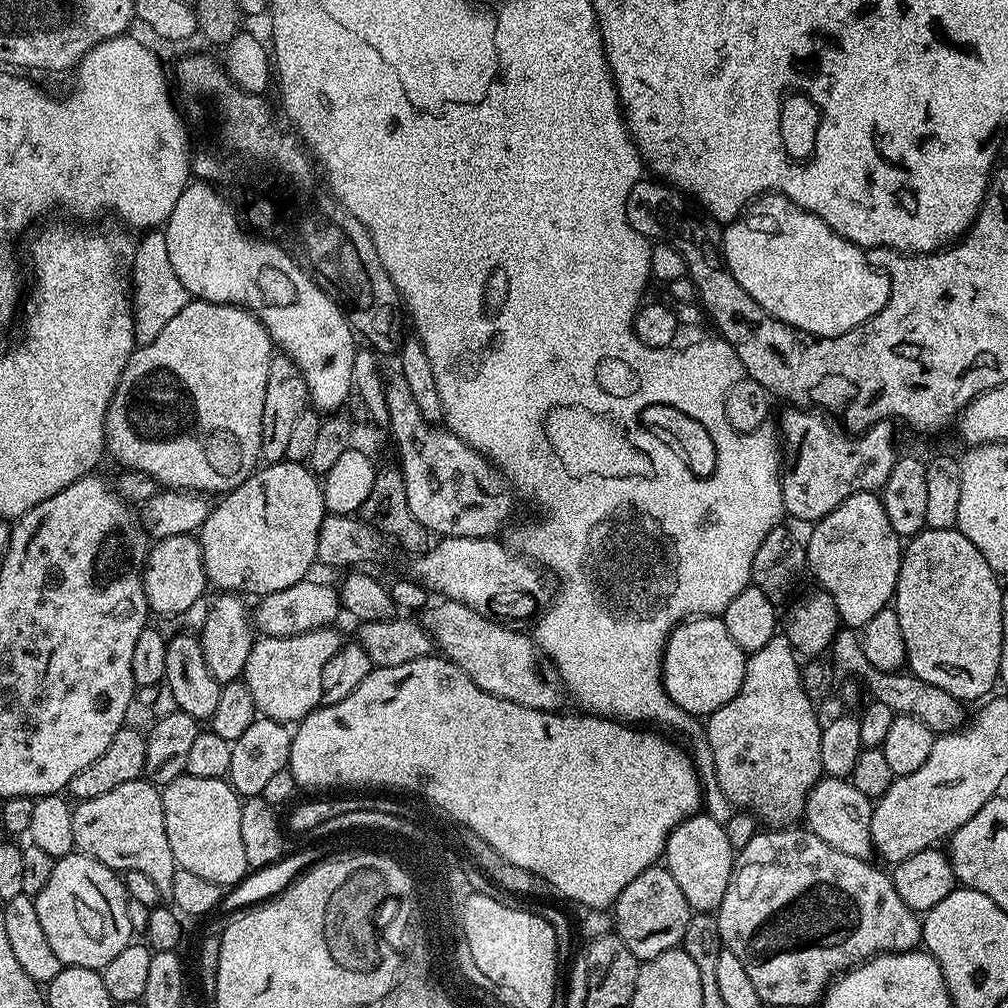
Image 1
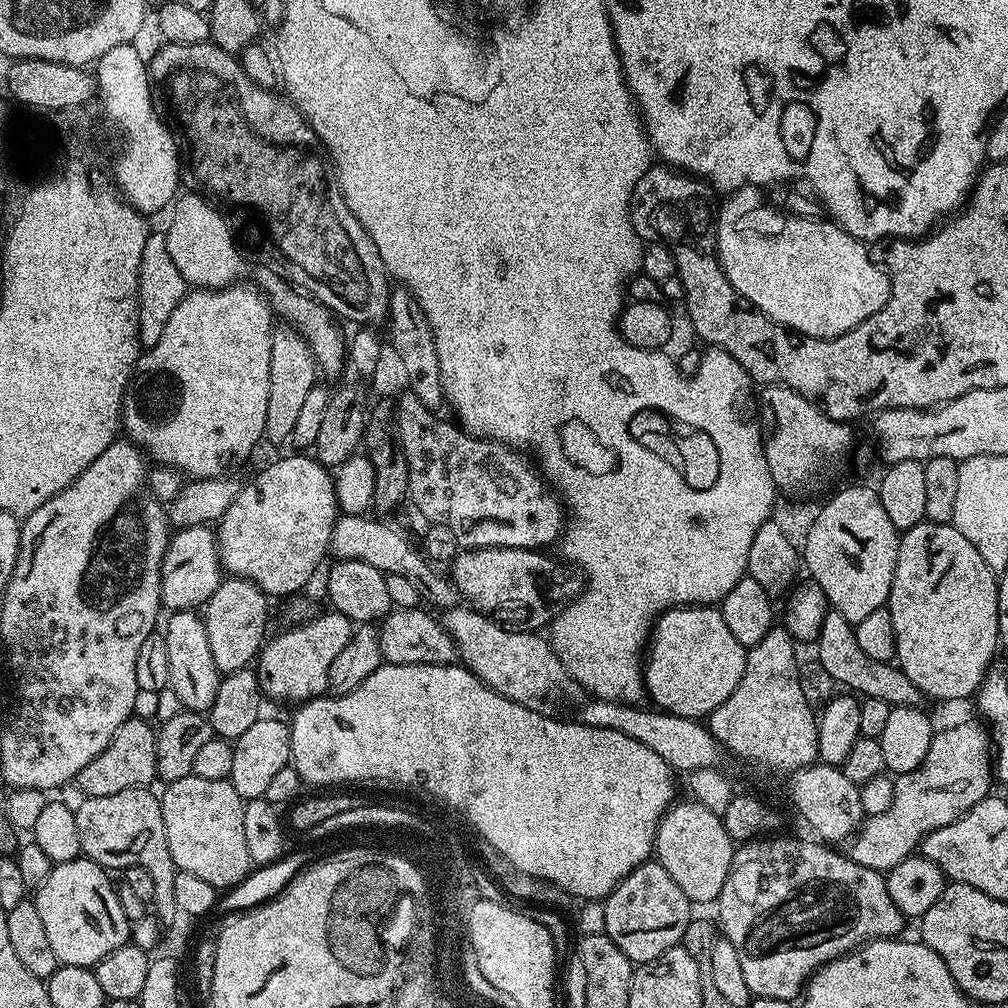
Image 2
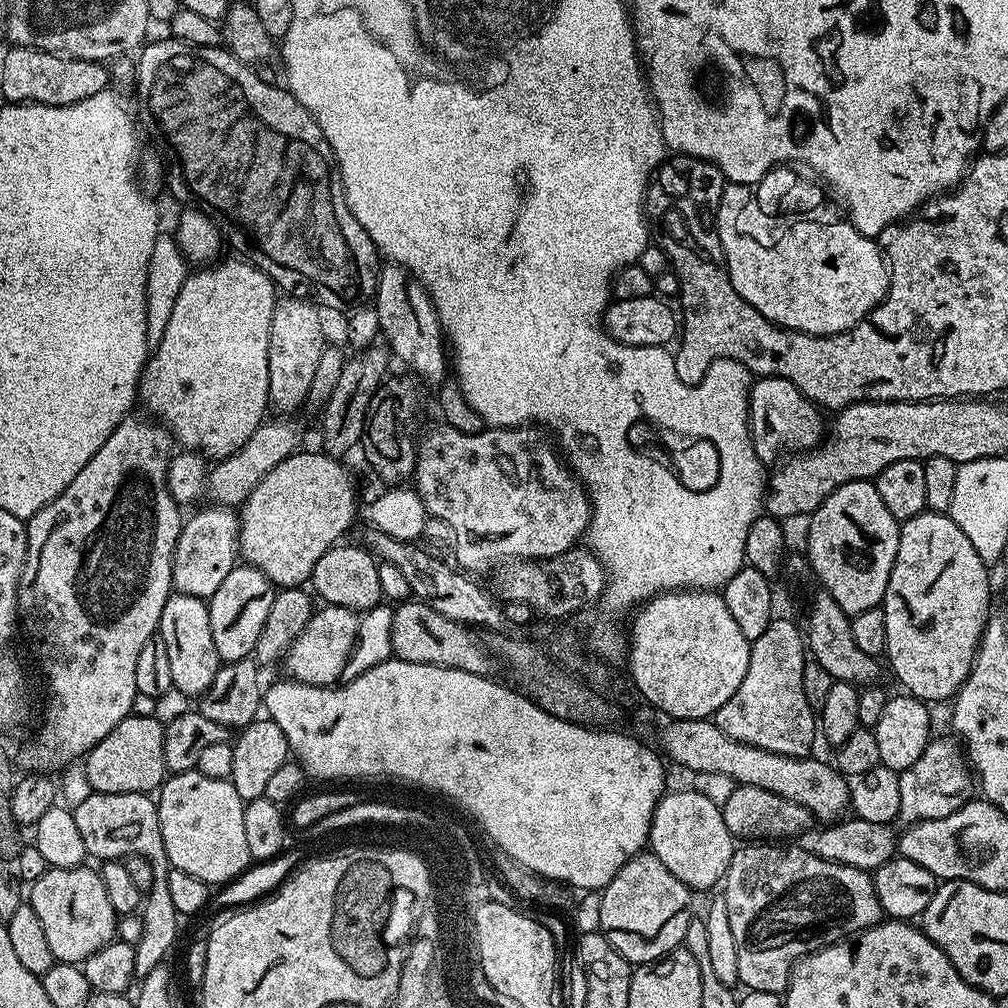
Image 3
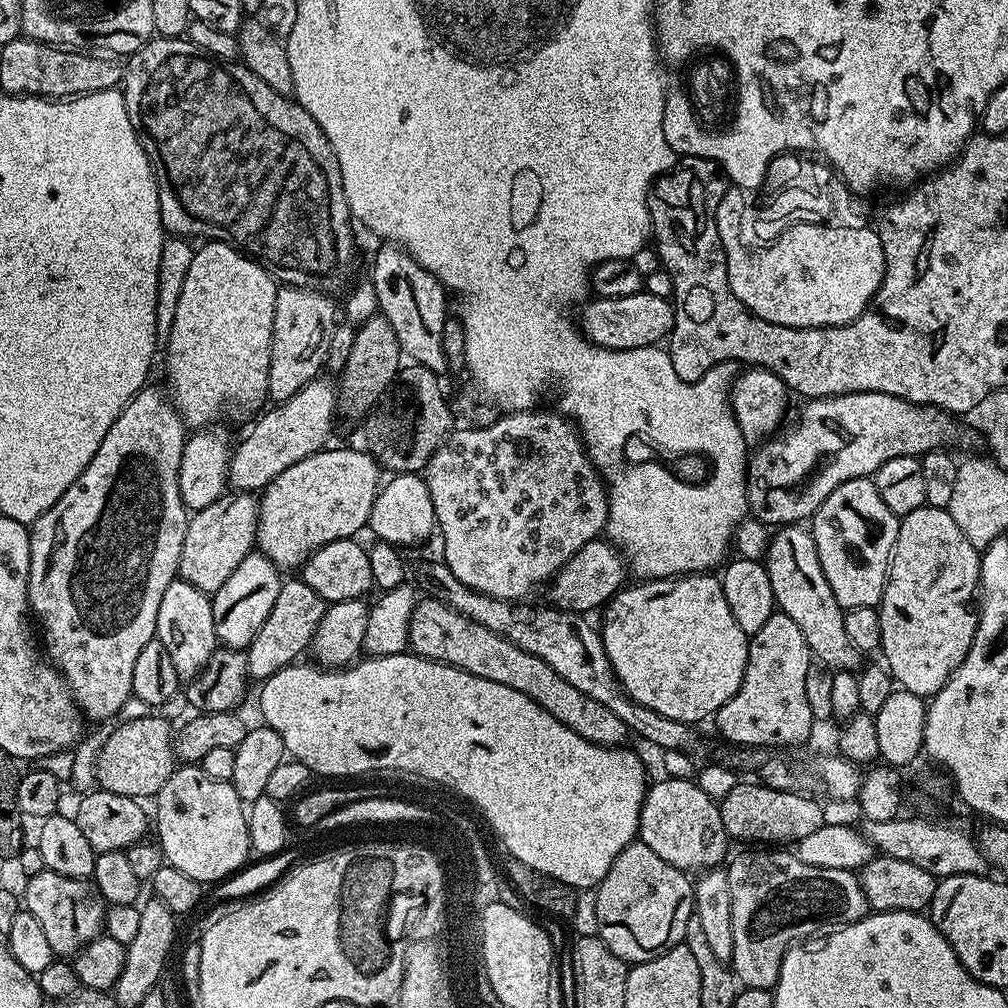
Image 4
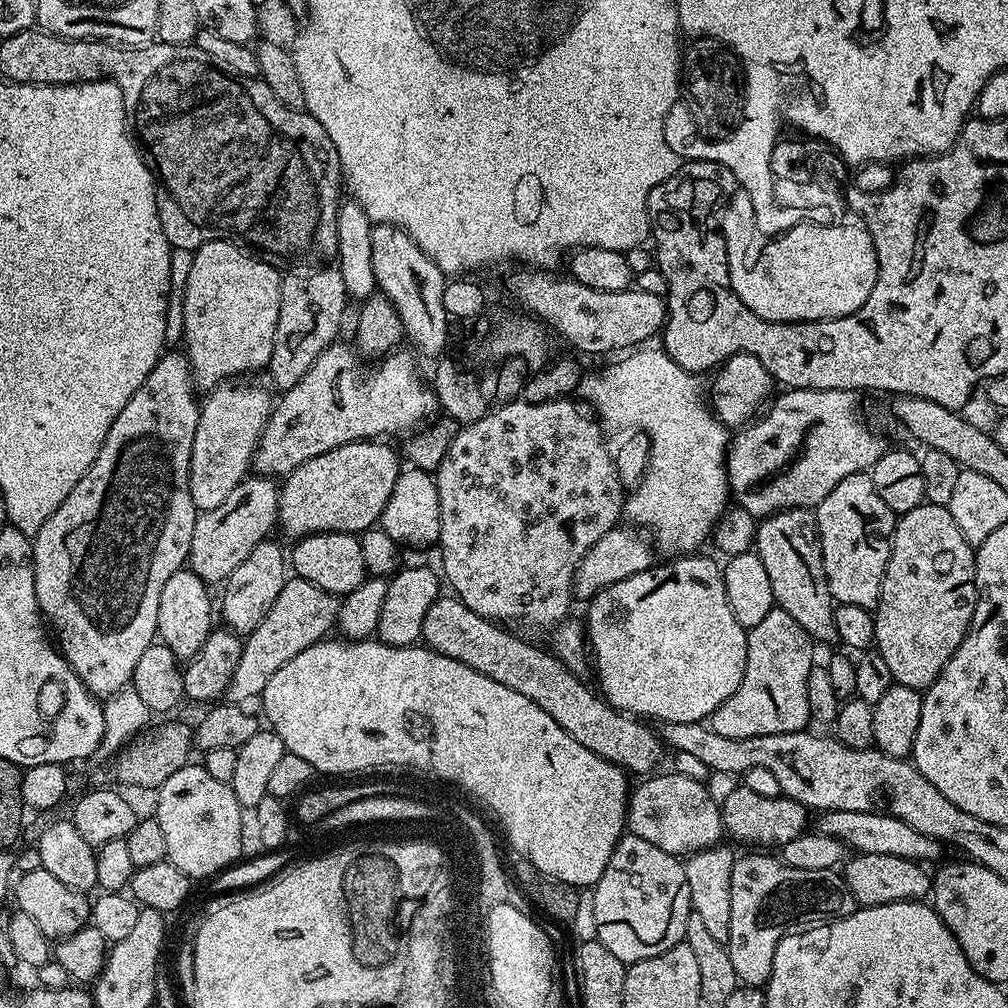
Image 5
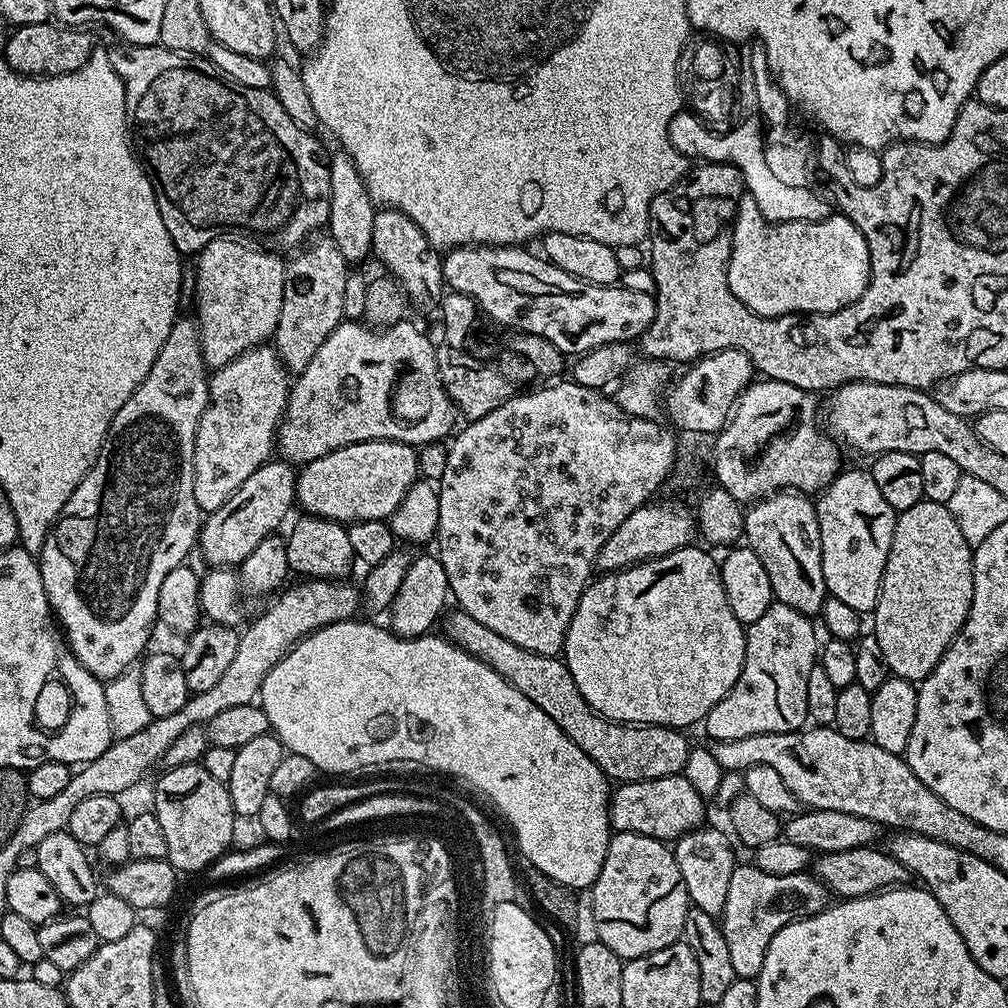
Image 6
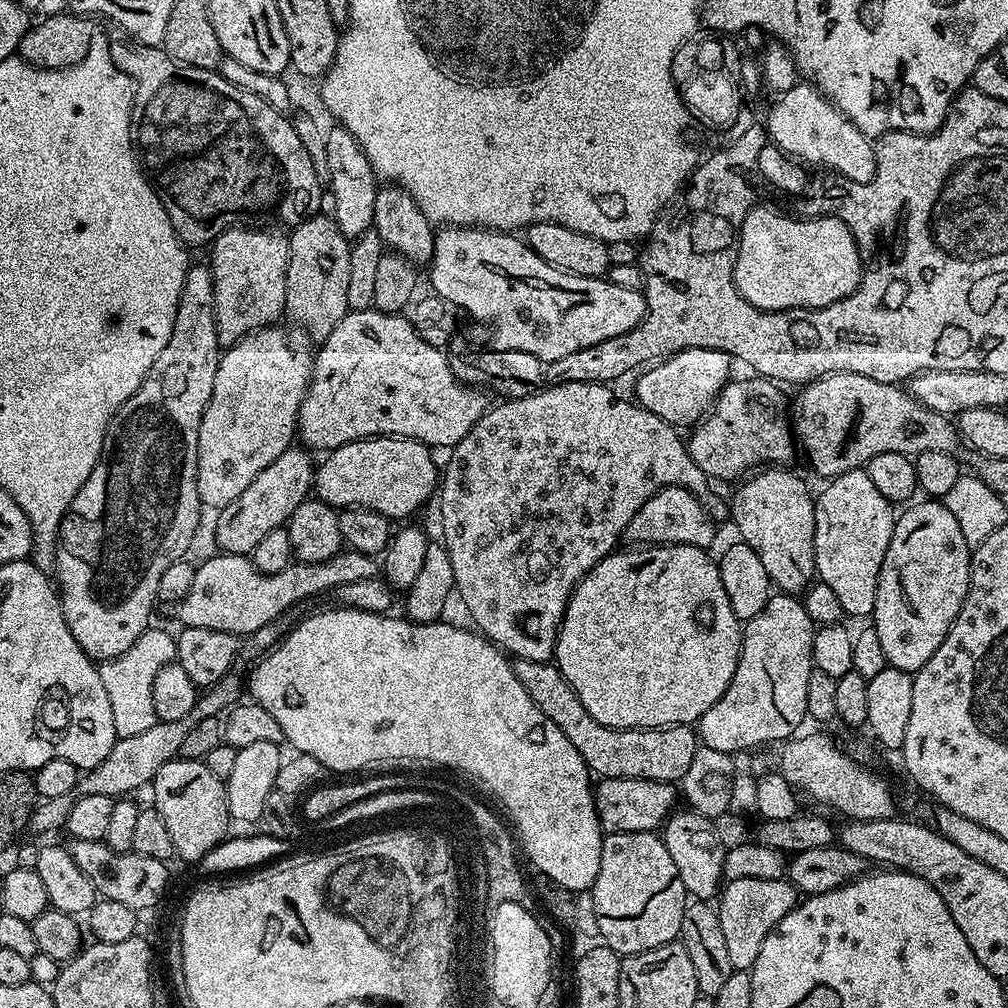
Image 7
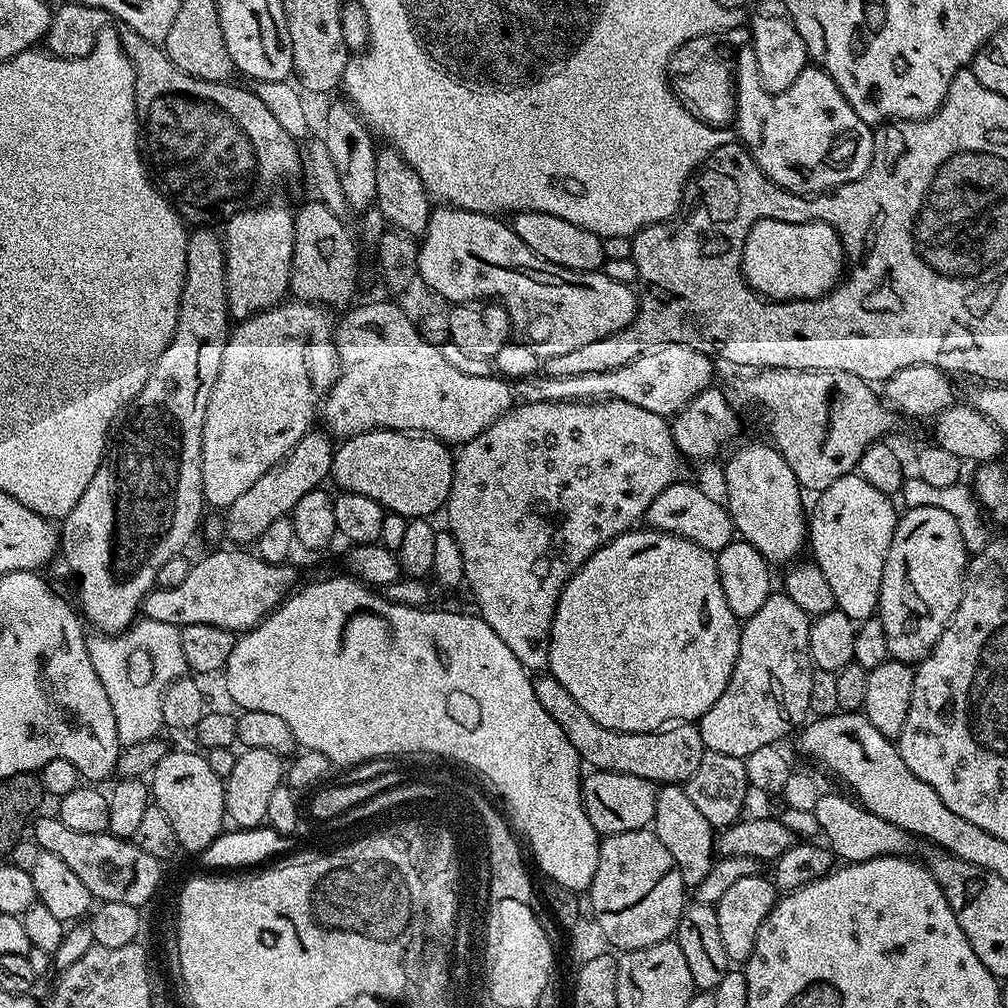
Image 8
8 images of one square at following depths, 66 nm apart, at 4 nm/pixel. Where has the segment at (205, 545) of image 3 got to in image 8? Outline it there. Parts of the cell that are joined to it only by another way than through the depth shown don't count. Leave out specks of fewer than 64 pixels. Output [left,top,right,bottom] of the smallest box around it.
[222,430,334,546]

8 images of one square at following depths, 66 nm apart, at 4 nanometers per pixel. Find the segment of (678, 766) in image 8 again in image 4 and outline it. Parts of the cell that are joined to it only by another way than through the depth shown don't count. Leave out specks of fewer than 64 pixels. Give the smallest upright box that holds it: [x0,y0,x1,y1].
[408,598,629,748]

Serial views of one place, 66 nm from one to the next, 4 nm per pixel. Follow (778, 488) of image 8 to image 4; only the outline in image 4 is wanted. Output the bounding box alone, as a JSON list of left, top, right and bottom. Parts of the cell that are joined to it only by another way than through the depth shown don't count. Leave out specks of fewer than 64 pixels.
[762,524,862,672]

